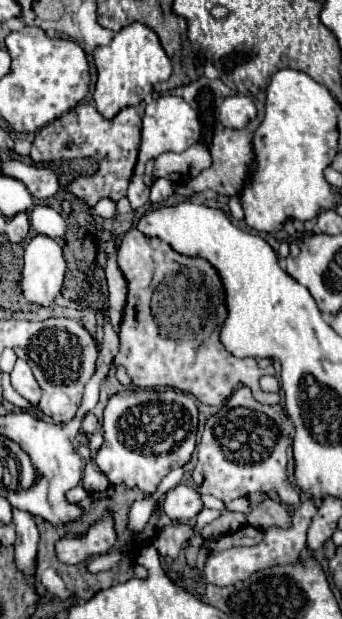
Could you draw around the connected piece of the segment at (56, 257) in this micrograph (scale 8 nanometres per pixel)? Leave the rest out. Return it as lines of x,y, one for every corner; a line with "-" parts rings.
37,235
29,241
23,255
23,269
17,287
29,303
51,307
55,297
61,295
65,259
55,239

